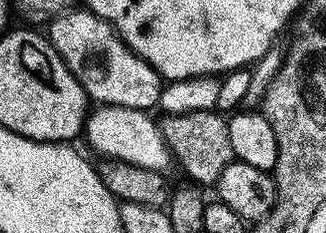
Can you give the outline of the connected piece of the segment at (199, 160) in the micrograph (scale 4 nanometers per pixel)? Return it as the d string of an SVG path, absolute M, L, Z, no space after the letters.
M213 111L193 112L186 116L167 116L161 122L162 135L175 162L184 169L193 184L206 188L217 186L220 175L236 159L232 149L229 122Z

